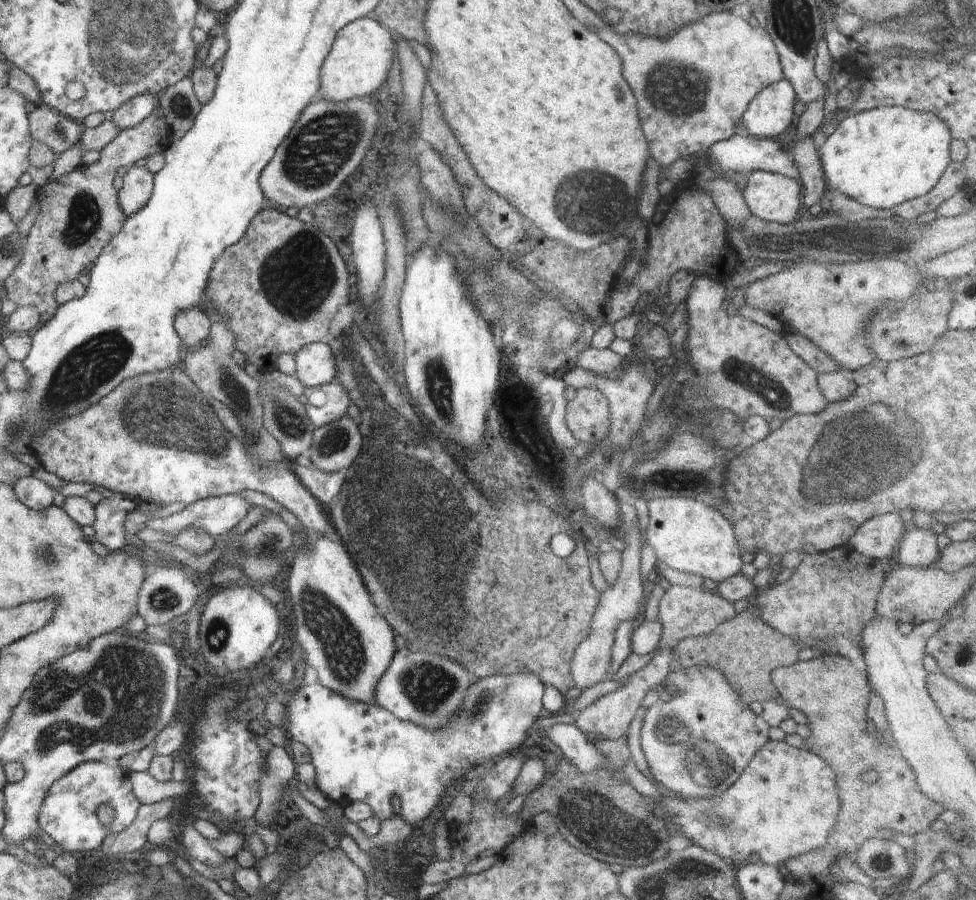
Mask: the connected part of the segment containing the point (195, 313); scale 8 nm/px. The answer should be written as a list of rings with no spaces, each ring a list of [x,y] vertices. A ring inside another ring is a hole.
[[[190,308],[186,312],[176,314],[175,330],[180,336],[180,341],[189,349],[194,349],[208,339],[211,322],[202,308]]]

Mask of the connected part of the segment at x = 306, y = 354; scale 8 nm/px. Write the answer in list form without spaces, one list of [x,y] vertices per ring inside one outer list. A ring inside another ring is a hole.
[[[327,341],[305,345],[294,355],[295,377],[306,388],[329,384],[336,378],[337,362]]]

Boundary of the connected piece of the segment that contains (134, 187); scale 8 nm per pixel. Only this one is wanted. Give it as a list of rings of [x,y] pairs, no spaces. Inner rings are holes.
[[[132,164],[124,175],[124,186],[120,188],[120,207],[126,217],[144,208],[154,192],[155,174],[146,166]]]

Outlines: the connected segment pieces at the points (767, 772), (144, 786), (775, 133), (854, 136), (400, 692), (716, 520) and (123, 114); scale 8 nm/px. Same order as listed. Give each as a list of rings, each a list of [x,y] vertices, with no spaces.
[[[769,741],[756,752],[736,783],[714,800],[686,800],[663,791],[662,802],[648,802],[654,814],[660,816],[665,824],[678,824],[693,845],[724,857],[735,870],[740,865],[759,861],[780,868],[780,864],[786,860],[819,850],[826,844],[840,810],[835,779],[836,774],[831,766],[804,747],[790,746],[783,741]]]
[[[129,772],[132,789],[140,805],[156,804],[166,798],[177,798],[193,790],[194,782],[189,773],[181,782],[159,782],[148,772]]]
[[[786,79],[762,88],[741,117],[745,134],[756,138],[780,138],[795,123],[795,92]]]
[[[899,105],[882,106],[843,116],[836,130],[817,148],[828,188],[834,188],[864,206],[892,209],[908,200],[925,196],[936,186],[950,164],[950,128],[938,116]]]
[[[404,647],[394,654],[388,672],[380,676],[374,698],[376,705],[388,710],[398,720],[436,732],[438,728],[448,726],[448,720],[460,712],[464,696],[468,696],[468,688],[474,686],[474,681],[462,664],[444,654]]]
[[[668,496],[647,502],[649,523],[646,535],[656,560],[676,572],[722,583],[741,573],[740,542],[734,536],[732,524],[717,507],[706,506],[692,496]]]
[[[140,94],[128,100],[123,107],[114,112],[113,120],[120,131],[139,126],[153,111],[158,108],[158,95]]]

